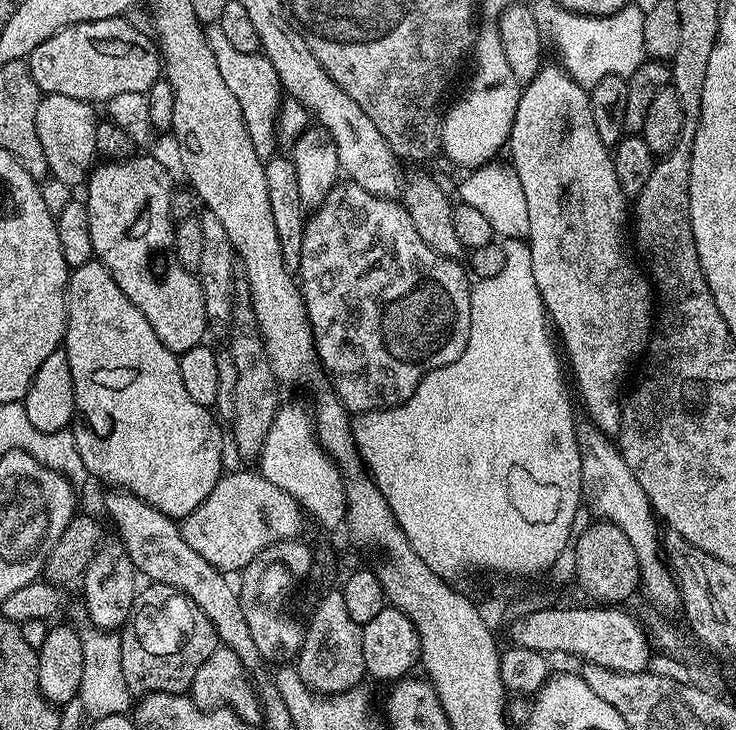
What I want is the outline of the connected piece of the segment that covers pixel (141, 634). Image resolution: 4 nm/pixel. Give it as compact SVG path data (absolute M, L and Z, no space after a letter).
M149 583L144 587L137 591L126 630L119 633L126 686L136 698L151 692L187 693L198 666L218 647L216 627L190 597L174 586Z

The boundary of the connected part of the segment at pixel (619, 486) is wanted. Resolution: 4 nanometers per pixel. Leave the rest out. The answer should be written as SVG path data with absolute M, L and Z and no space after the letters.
M580 426L576 430L576 441L580 443L580 465L582 466L582 500L591 509L593 517L618 526L626 538L630 538L630 546L634 546L634 554L638 554L640 567L640 583L645 592L660 608L680 608L680 587L672 577L662 555L662 536L656 533L658 517L652 510L652 504L646 498L642 486L638 486L638 478L626 466L619 447L603 432L591 426Z

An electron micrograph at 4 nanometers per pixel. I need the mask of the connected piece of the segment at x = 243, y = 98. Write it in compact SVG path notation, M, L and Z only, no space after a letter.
M219 26L209 27L206 37L214 62L218 64L218 70L222 73L230 94L238 98L238 107L242 110L242 118L250 134L250 142L254 142L254 150L262 158L271 157L277 151L276 115L280 112L280 96L282 97L280 79L274 66L260 52L242 54L242 50L234 50L234 46L230 46L230 42L223 36Z

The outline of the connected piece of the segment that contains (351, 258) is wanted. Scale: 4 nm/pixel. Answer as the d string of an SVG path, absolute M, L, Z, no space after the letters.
M337 182L333 185L330 194L326 194L322 206L307 217L302 238L298 287L304 296L304 305L314 334L316 353L320 356L321 369L326 373L327 379L328 376L332 379L331 391L335 392L349 413L379 412L382 408L394 408L398 404L405 404L412 397L425 374L454 362L462 354L462 350L466 350L466 342L470 338L472 293L465 269L461 265L460 269L456 264L459 263L455 259L440 256L433 248L426 246L426 242L422 242L418 230L414 230L414 222L410 222L410 214L404 209L403 203L392 198L370 194L362 190L362 186L351 182Z

